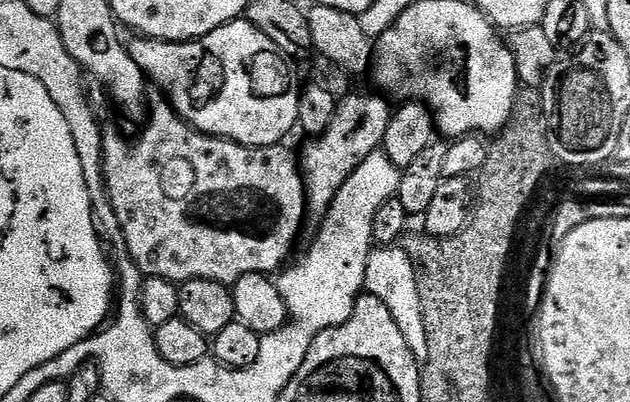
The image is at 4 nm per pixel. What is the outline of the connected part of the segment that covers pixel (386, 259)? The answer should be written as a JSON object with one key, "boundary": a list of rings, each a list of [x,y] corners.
{"boundary":[[[381,245],[373,249],[366,264],[366,280],[364,288],[367,293],[378,296],[386,308],[390,308],[390,316],[394,316],[394,324],[398,324],[398,332],[406,336],[406,344],[416,361],[423,364],[429,355],[426,342],[426,327],[422,316],[422,302],[418,294],[418,280],[415,279],[414,264],[410,256],[399,245]]]}

